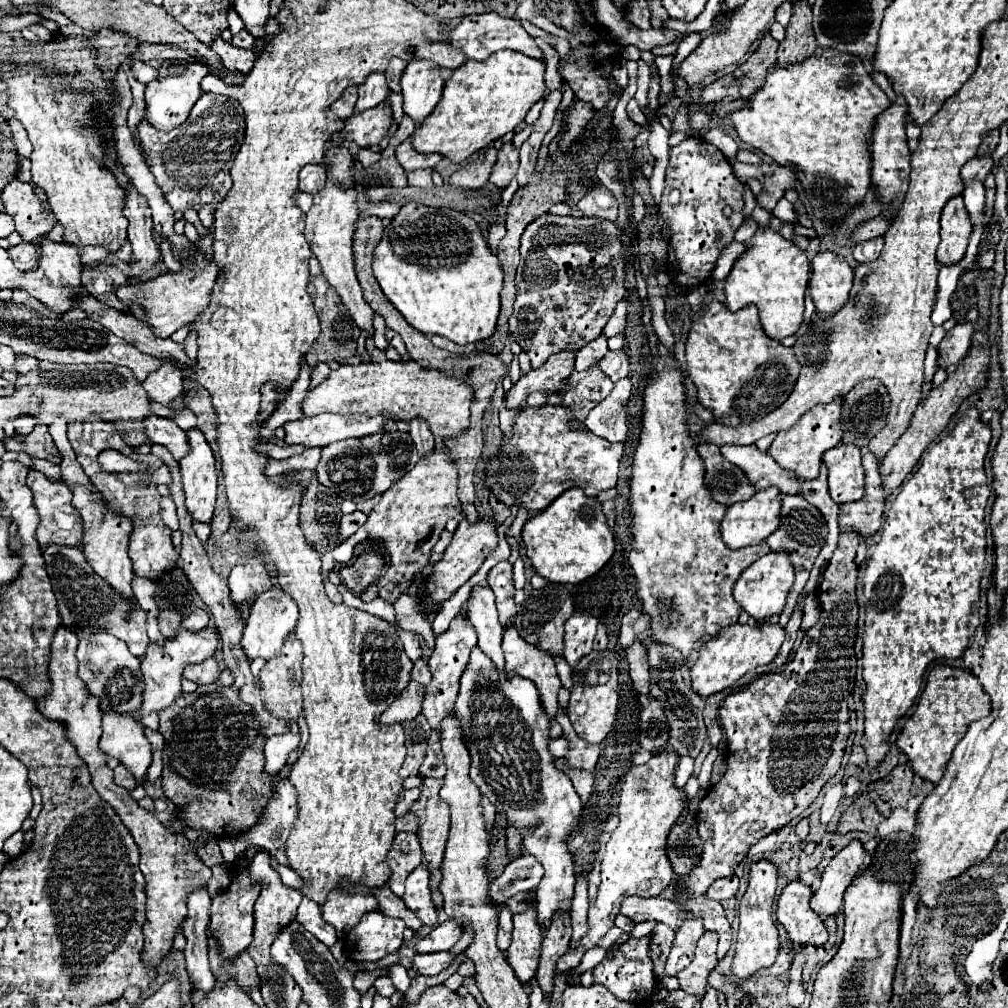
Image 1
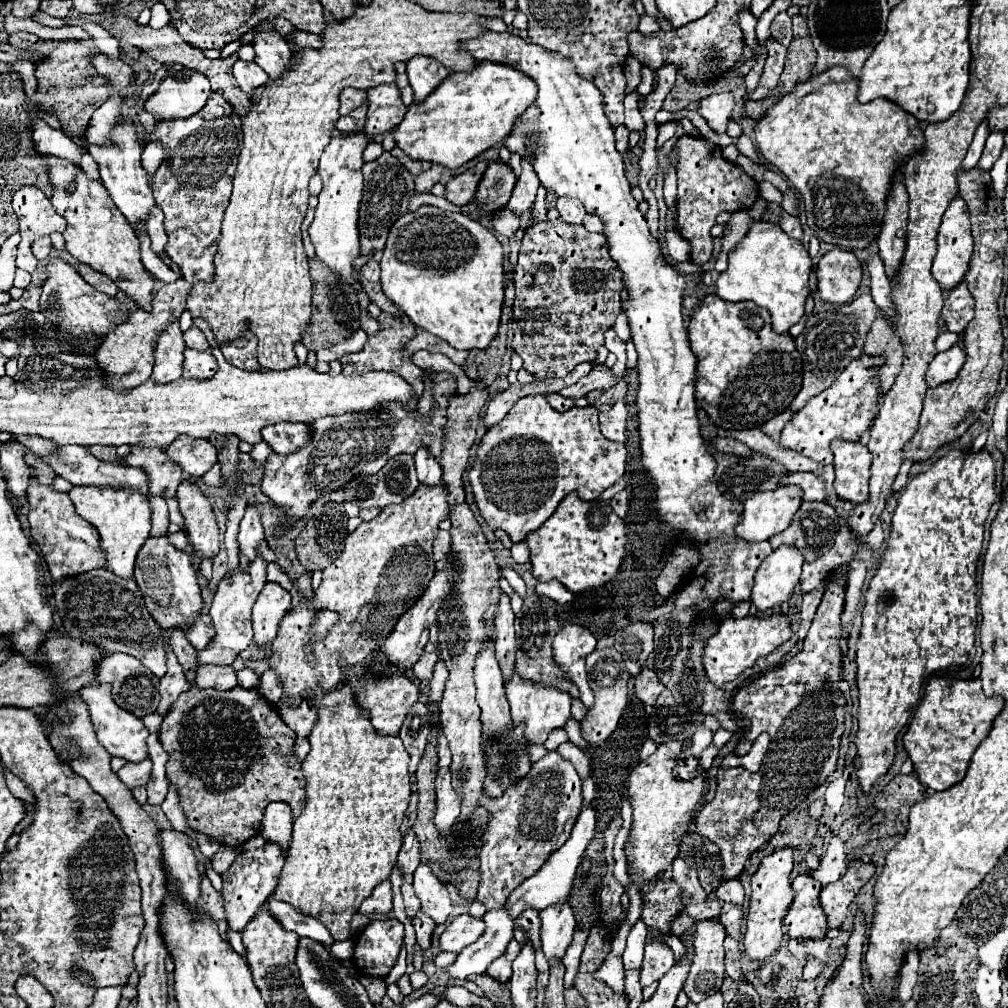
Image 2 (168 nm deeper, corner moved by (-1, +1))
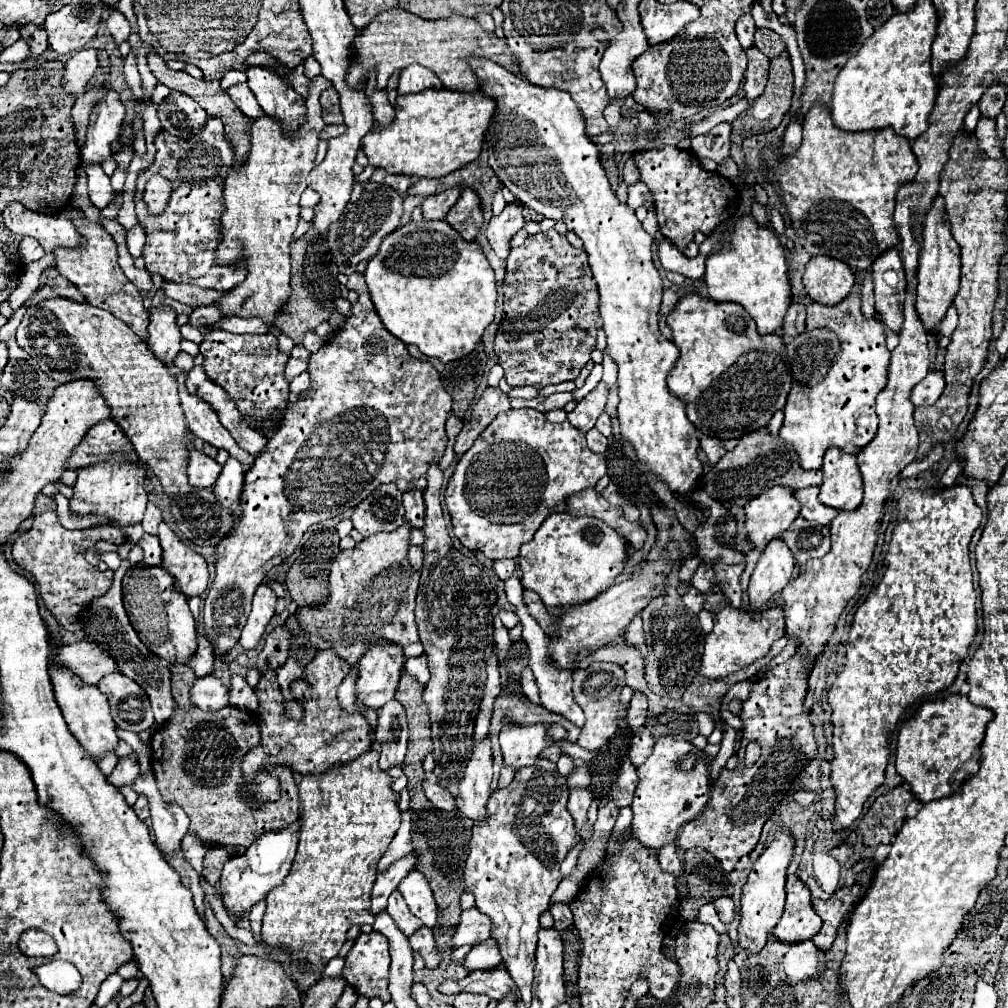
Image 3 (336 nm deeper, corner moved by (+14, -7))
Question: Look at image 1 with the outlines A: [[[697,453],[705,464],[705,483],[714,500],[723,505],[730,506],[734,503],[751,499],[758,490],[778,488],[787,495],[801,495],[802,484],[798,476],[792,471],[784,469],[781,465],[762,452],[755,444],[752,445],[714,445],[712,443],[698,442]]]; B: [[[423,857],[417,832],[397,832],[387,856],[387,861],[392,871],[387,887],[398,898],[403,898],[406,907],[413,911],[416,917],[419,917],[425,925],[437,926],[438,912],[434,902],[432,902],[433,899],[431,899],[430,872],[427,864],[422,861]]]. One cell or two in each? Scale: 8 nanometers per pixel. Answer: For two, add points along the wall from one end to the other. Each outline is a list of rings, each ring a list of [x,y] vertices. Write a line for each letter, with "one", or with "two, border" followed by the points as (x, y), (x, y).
A: two, border (720, 446), (719, 452), (729, 462), (735, 464), (759, 489)
B: two, border (422, 863), (405, 879), (403, 897)

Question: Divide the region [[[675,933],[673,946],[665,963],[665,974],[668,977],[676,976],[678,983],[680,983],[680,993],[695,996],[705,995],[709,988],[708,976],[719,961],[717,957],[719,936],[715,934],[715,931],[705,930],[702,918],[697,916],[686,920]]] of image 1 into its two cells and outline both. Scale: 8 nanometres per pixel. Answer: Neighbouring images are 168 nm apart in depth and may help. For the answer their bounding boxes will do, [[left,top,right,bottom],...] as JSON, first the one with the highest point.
[[665,916,704,977],[676,930,719,995]]

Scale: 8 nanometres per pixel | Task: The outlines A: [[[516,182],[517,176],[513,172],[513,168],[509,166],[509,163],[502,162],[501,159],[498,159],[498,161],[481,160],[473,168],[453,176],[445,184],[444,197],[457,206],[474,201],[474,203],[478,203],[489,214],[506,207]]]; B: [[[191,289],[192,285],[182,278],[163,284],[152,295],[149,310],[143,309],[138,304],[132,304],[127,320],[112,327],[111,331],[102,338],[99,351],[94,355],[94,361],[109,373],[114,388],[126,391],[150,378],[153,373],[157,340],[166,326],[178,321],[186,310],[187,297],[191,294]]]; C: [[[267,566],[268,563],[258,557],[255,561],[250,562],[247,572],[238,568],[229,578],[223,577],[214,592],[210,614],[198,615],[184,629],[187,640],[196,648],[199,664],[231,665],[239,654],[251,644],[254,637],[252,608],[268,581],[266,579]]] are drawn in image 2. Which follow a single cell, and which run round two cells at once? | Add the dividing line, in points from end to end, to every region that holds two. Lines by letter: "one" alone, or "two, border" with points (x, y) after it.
A: two, border (488, 161), (487, 167), (472, 197), (473, 200)
B: one
C: two, border (209, 614), (213, 633), (205, 646), (201, 649), (196, 649)

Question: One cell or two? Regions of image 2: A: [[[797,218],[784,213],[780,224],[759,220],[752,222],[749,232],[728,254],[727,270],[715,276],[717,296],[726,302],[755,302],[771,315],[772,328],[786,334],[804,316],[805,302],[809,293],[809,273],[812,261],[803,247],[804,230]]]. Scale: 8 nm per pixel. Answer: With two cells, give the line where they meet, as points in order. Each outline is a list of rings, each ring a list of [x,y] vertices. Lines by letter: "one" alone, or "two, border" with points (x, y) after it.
A: two, border (777, 225), (794, 239), (800, 241)

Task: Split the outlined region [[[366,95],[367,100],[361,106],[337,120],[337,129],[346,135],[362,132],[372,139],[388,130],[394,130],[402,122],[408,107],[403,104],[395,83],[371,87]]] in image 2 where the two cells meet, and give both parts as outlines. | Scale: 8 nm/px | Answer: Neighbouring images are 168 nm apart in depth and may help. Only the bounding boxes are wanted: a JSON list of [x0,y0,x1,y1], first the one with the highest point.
[[362,83,408,139],[336,101,368,135]]

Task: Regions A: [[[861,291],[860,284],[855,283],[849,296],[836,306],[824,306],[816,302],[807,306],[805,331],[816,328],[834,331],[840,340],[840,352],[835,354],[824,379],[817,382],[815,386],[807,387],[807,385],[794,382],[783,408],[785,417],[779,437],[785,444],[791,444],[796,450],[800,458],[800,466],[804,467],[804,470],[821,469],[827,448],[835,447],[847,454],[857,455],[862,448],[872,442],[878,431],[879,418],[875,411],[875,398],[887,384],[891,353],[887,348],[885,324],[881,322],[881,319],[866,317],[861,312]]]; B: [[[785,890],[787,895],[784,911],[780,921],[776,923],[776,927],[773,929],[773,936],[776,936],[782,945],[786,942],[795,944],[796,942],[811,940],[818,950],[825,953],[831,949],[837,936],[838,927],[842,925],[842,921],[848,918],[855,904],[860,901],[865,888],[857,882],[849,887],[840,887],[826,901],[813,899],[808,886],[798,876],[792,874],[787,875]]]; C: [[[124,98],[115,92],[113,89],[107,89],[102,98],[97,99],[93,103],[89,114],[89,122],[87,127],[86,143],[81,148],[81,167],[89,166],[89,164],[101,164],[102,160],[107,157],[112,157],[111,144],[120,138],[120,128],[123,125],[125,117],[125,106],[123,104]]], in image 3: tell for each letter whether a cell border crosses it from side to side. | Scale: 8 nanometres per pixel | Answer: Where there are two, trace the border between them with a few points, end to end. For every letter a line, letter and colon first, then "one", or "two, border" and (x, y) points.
A: one
B: two, border (813, 899), (811, 905), (813, 911), (821, 920), (821, 926), (811, 939)
C: one

